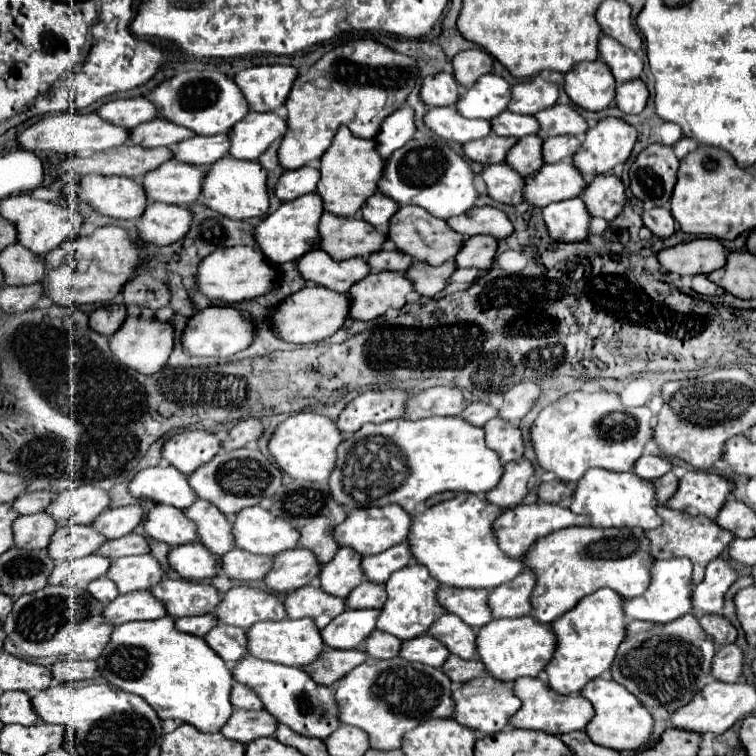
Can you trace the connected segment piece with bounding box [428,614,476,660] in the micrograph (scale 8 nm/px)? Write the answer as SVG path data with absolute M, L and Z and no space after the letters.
M454 614L442 616L442 620L436 620L430 626L428 634L440 640L450 650L450 654L456 654L466 660L474 658L474 634L476 632L468 624L458 620L458 616Z

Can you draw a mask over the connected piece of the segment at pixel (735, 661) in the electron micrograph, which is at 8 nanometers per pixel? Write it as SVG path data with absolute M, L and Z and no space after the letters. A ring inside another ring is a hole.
M726 644L726 648L720 648L712 660L712 670L710 674L714 676L714 680L718 682L726 682L732 684L738 680L738 676L742 674L742 664L744 664L744 656L742 650L736 644Z

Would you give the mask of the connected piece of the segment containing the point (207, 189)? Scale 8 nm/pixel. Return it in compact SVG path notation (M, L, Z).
M226 156L210 166L202 186L202 198L208 208L214 208L216 212L220 212L222 216L228 216L230 220L248 220L248 218L262 216L270 208L266 170L258 162L234 160Z

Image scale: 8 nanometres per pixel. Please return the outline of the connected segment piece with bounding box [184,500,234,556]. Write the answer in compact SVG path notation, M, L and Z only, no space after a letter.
M196 500L184 514L196 524L198 540L204 548L212 554L224 556L226 552L234 550L234 538L230 536L230 520L214 508L214 504L206 500Z

